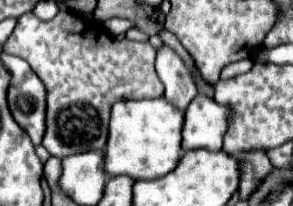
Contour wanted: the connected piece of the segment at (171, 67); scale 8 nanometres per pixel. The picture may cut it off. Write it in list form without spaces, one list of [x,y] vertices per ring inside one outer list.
[[[163,44],[161,48],[157,48],[155,68],[165,86],[165,98],[173,106],[185,110],[189,106],[189,102],[197,96],[197,88],[195,88],[189,68],[181,60],[181,56]]]

